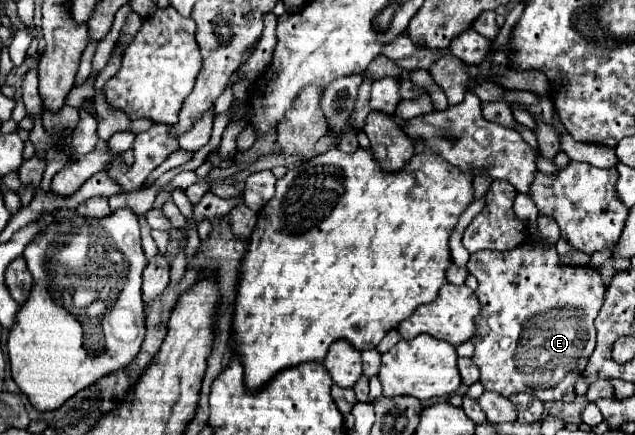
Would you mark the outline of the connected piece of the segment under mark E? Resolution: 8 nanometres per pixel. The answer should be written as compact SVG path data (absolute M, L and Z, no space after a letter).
M537 225L531 227L531 233L529 233L529 239L519 245L517 249L511 249L511 251L479 251L479 253L473 253L469 263L467 263L467 271L479 281L479 287L475 291L479 303L481 303L481 313L477 315L475 319L475 335L471 337L471 343L475 345L475 353L473 353L473 363L479 367L481 371L481 385L485 387L485 391L497 391L505 397L509 395L515 395L515 393L531 393L535 397L539 397L541 401L565 401L565 403L571 403L575 399L575 383L581 375L581 371L585 369L593 349L595 349L595 337L597 337L597 329L593 325L601 305L603 305L603 295L605 295L605 285L601 281L601 275L597 269L593 267L587 267L587 265L565 265L559 255L557 255L557 249L555 245L545 245L541 241L541 235L537 231Z

